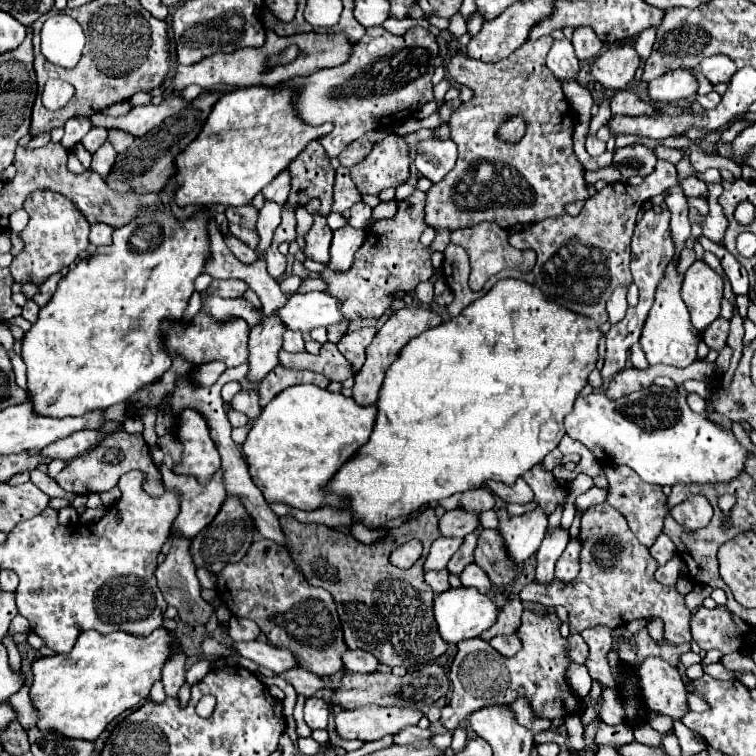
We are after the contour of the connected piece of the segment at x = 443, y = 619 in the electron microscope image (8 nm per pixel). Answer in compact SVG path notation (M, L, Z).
M465 586L455 588L455 590L451 588L447 592L437 594L435 602L433 602L433 612L435 612L435 622L439 626L439 634L449 644L477 638L483 630L487 630L491 624L495 624L495 618L497 618L495 604L485 594L477 592L475 588L465 588Z

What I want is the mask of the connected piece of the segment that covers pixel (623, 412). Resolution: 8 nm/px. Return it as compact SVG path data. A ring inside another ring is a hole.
M655 384L617 400L607 398L605 392L591 392L587 396L579 394L573 412L565 418L565 430L571 438L583 442L599 462L605 462L607 454L609 464L625 464L633 468L645 482L659 486L673 486L679 482L729 482L743 470L743 462L749 454L749 450L735 440L733 432L715 426L705 414L695 414L685 402L685 394Z

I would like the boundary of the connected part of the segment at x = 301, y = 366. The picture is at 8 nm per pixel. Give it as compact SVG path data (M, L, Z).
M325 342L317 356L313 356L309 352L289 354L289 352L281 350L279 362L281 362L281 366L293 368L293 370L309 370L309 372L323 374L325 378L335 380L335 382L343 382L345 378L353 376L351 364L345 360L345 356L337 350L337 344L333 344L333 342Z

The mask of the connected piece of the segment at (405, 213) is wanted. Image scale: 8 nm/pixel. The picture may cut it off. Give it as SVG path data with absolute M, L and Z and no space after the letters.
M415 190L409 198L405 198L399 204L399 210L391 220L381 220L367 230L367 240L355 254L351 270L341 274L327 274L327 270L321 272L323 280L329 284L329 294L345 304L347 318L379 318L389 310L391 292L395 290L411 292L417 288L417 284L433 276L431 254L435 250L445 250L451 238L451 230L437 230L437 236L431 242L431 246L423 246L419 242L421 232L427 228L423 210L425 192Z

